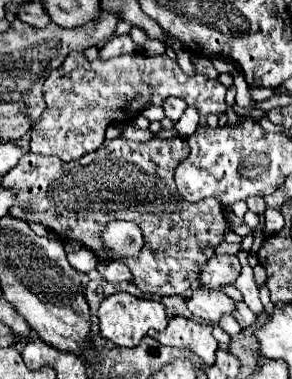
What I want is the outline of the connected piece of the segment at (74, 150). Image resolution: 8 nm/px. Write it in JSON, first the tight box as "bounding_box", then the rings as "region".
{"bounding_box":[30,52,227,162],"region":[[[70,52],[44,84],[46,110],[32,128],[30,152],[54,154],[64,162],[78,160],[104,144],[108,124],[126,122],[148,104],[160,106],[164,98],[176,96],[188,106],[194,106],[200,116],[210,112],[221,114],[227,110],[226,92],[227,88],[218,80],[210,80],[202,74],[186,76],[178,62],[170,60],[166,54],[150,58],[142,52],[130,52],[110,60],[88,62],[84,54]]]}

